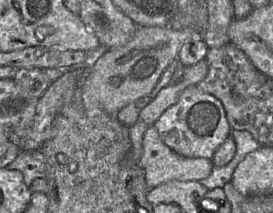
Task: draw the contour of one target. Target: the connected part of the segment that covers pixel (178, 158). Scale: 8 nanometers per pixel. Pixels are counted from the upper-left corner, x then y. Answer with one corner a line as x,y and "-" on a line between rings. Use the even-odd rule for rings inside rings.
154,125
146,130
142,146
138,165
144,170
149,189
173,180
200,181
212,171
211,159
188,158
176,153
162,141

